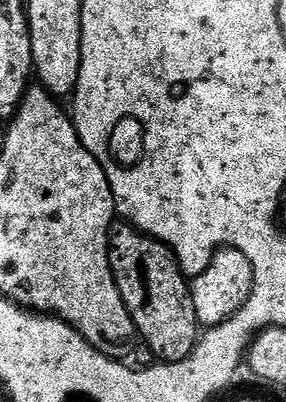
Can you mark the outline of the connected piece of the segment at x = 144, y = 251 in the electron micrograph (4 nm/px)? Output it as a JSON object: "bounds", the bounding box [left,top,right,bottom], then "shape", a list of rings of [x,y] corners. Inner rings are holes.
{"bounds":[105,223,193,362],"shape":[[[114,223],[108,231],[105,256],[113,285],[134,326],[136,335],[152,357],[163,362],[176,361],[182,348],[190,343],[193,318],[190,314],[181,286],[183,274],[176,257],[161,241],[140,233],[132,225]]]}

